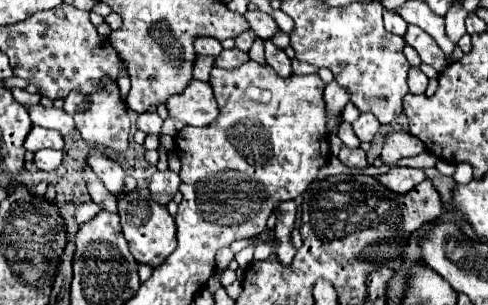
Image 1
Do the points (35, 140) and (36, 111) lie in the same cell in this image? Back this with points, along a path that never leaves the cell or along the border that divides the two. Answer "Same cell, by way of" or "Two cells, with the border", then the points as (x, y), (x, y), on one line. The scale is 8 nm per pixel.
Two cells, with the border (34, 125), (42, 126), (51, 130), (56, 130), (56, 133), (59, 133), (60, 137), (64, 138)

